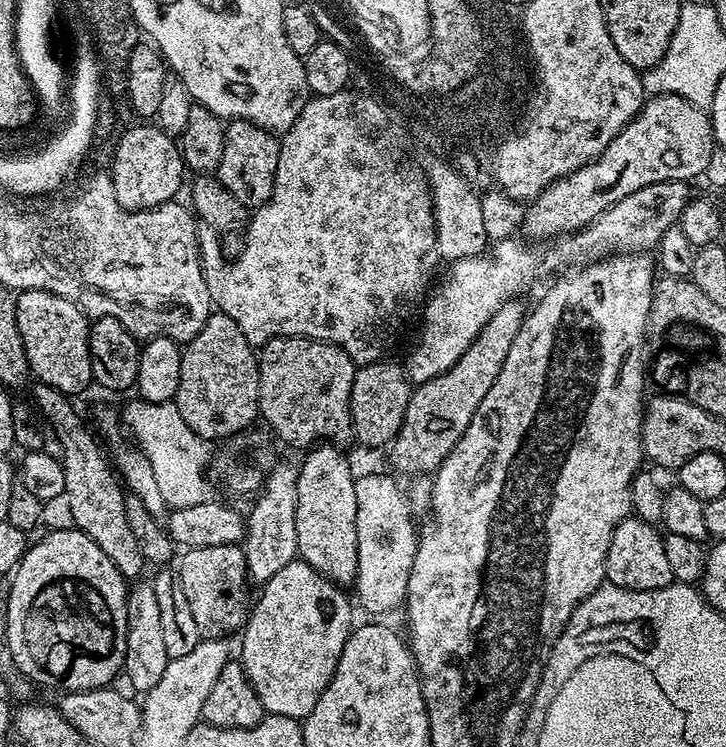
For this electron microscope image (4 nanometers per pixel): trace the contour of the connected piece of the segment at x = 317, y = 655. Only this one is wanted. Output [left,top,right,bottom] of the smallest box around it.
[239,558,354,721]

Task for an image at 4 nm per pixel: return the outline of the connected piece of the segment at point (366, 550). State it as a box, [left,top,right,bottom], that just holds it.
[354,474,419,614]

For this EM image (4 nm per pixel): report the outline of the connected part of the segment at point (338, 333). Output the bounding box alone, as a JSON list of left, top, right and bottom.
[199,91,442,366]

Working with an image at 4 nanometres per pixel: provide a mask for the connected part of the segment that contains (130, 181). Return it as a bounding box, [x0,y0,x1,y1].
[110,122,186,212]

